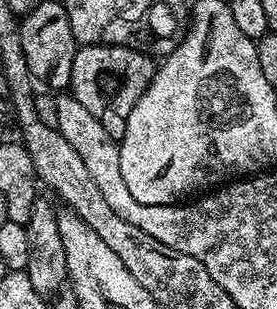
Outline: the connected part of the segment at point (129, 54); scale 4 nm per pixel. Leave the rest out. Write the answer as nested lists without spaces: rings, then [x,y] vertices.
[[[83,44],[79,47],[72,62],[69,91],[80,106],[85,106],[92,115],[102,118],[102,96],[98,96],[98,84],[102,84],[102,80],[98,80],[98,72],[122,72],[122,92],[118,92],[118,100],[114,100],[114,118],[125,118],[148,90],[156,73],[156,60],[145,51],[115,44]]]

